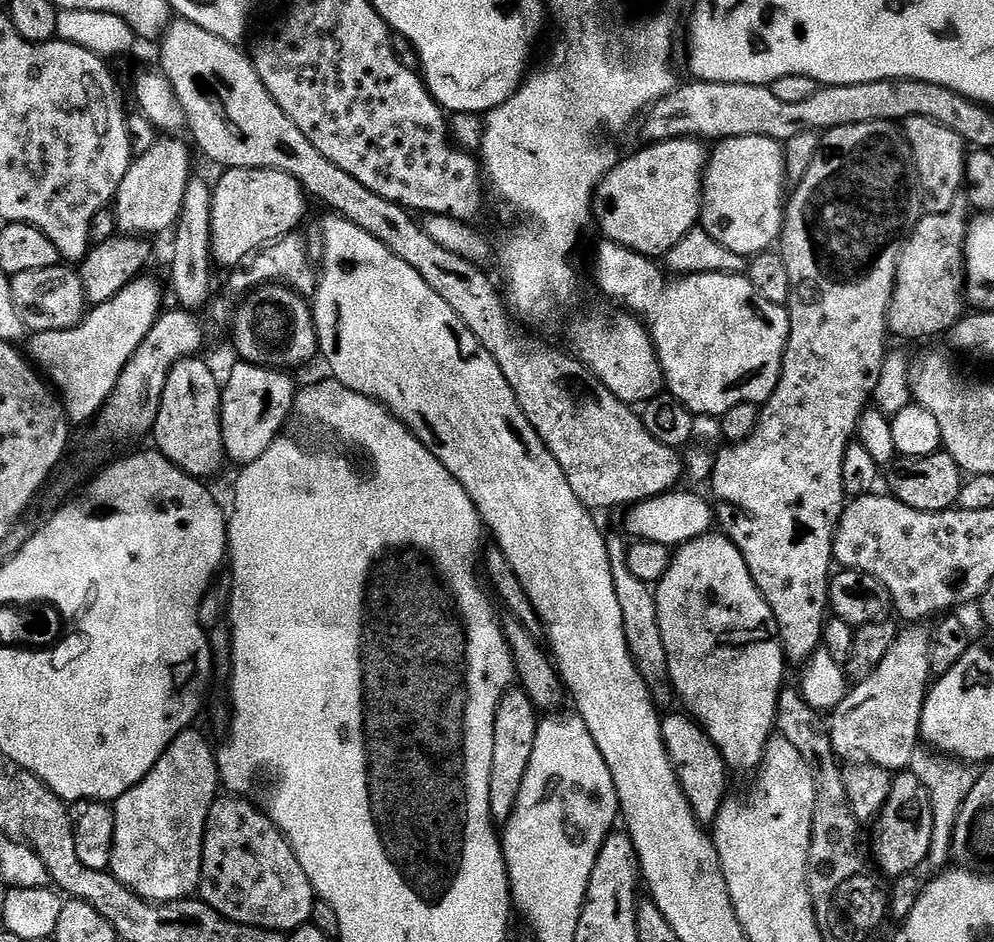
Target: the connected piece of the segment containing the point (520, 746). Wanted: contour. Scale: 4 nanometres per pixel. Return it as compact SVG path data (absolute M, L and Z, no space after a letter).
M516 686L504 693L496 711L494 762L490 778L490 810L497 821L507 821L518 802L530 766L530 756L534 754L534 738L539 725L536 703L523 688Z

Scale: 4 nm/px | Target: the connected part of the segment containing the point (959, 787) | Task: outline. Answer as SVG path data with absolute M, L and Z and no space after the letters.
M924 748L917 749L908 770L925 786L931 798L934 830L931 832L931 848L927 863L936 867L936 870L945 869L949 865L947 864L949 860L951 863L954 856L952 850L953 834L956 830L958 814L961 813L966 798L969 797L970 791L974 788L974 782L978 775L977 771L967 763L946 756L942 757Z

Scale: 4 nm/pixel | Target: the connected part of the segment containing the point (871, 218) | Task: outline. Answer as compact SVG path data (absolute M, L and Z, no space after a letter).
M891 120L878 122L862 122L841 128L832 128L823 133L820 149L814 158L810 170L795 185L796 193L791 193L784 213L784 230L778 241L779 255L784 257L786 271L790 274L790 298L786 305L790 318L790 334L788 348L784 351L784 365L780 371L780 381L774 394L760 408L760 424L756 432L750 434L740 444L728 444L714 456L712 466L711 499L714 501L714 516L722 527L723 535L733 540L746 558L746 566L754 578L760 593L766 598L770 610L780 627L780 637L784 643L784 655L789 665L808 663L817 649L821 647L824 638L826 617L830 612L828 602L828 585L830 573L834 568L832 544L836 540L836 527L846 507L846 493L842 482L842 462L846 458L848 445L853 443L860 427L860 417L869 407L875 397L878 380L882 374L884 357L890 351L890 333L888 330L888 307L892 301L892 291L896 285L896 267L904 249L904 243L916 228L922 215L922 189L916 174L916 163L912 157L912 147L904 137L901 125Z

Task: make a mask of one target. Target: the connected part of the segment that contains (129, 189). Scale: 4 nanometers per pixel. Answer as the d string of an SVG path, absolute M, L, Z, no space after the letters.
M180 138L156 140L144 153L133 159L122 186L116 192L114 211L116 227L123 235L137 238L153 238L159 232L175 229L180 221L180 211L186 188L193 178L192 156Z

